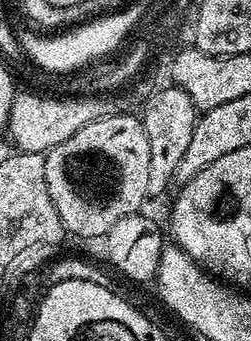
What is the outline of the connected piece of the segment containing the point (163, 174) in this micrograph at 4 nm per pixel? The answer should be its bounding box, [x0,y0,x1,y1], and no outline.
[142,84,198,199]

